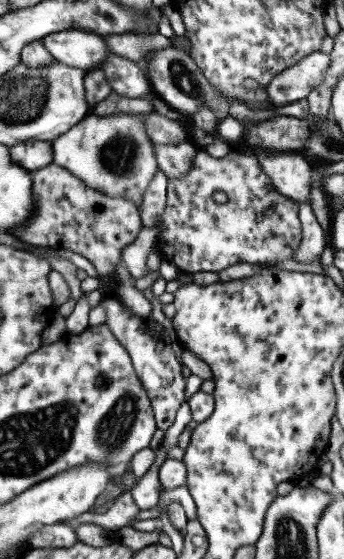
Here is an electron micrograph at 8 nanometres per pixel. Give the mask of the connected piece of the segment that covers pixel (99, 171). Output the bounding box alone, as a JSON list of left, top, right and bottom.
[51,113,157,206]

